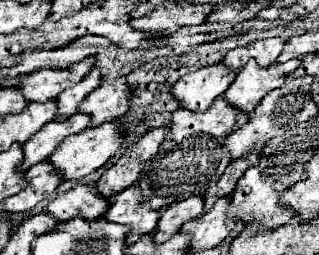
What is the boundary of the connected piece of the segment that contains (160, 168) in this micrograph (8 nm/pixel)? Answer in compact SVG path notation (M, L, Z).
M216 97L214 103L208 107L208 111L198 113L190 111L186 107L180 107L172 113L172 125L170 133L160 151L156 153L150 163L146 163L142 175L138 177L138 185L142 191L146 191L146 199L150 201L150 207L164 211L168 203L176 203L176 199L186 199L190 195L204 195L206 189L216 183L224 169L230 163L230 153L222 145L226 135L238 127L242 127L250 115L246 111L240 111L232 107L224 97Z

